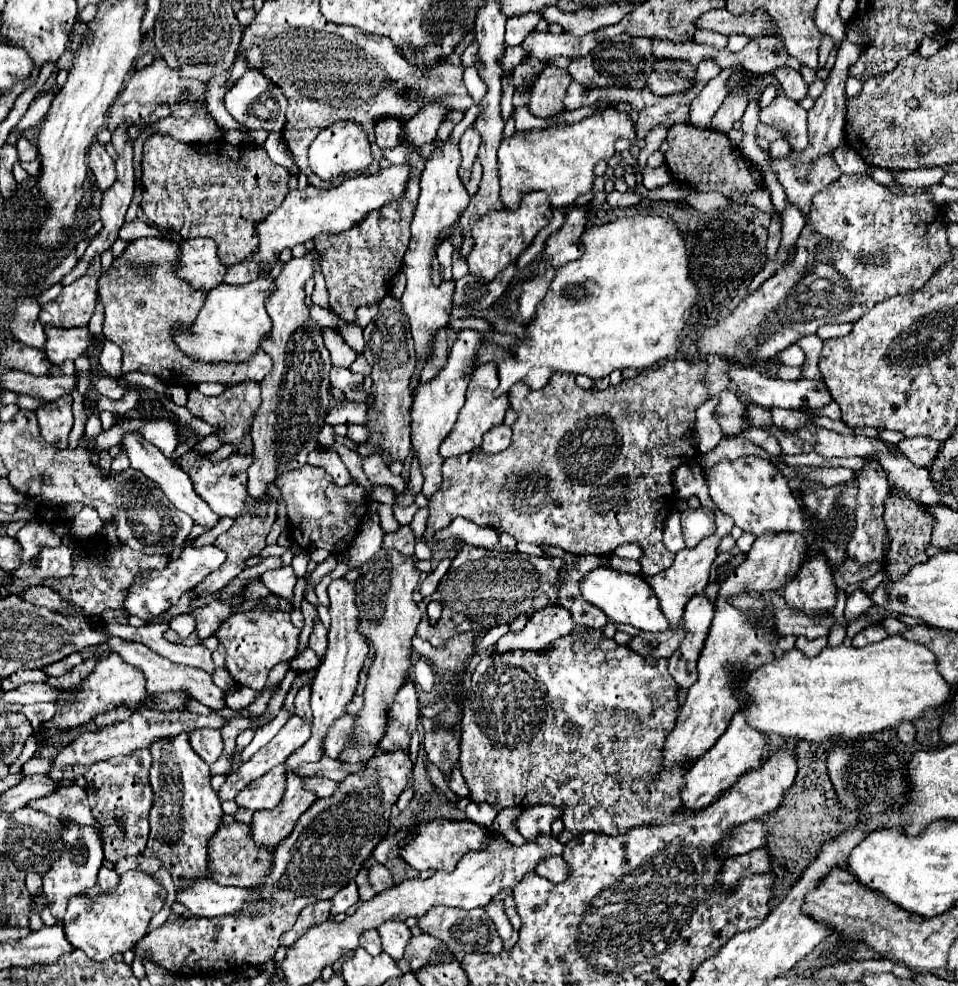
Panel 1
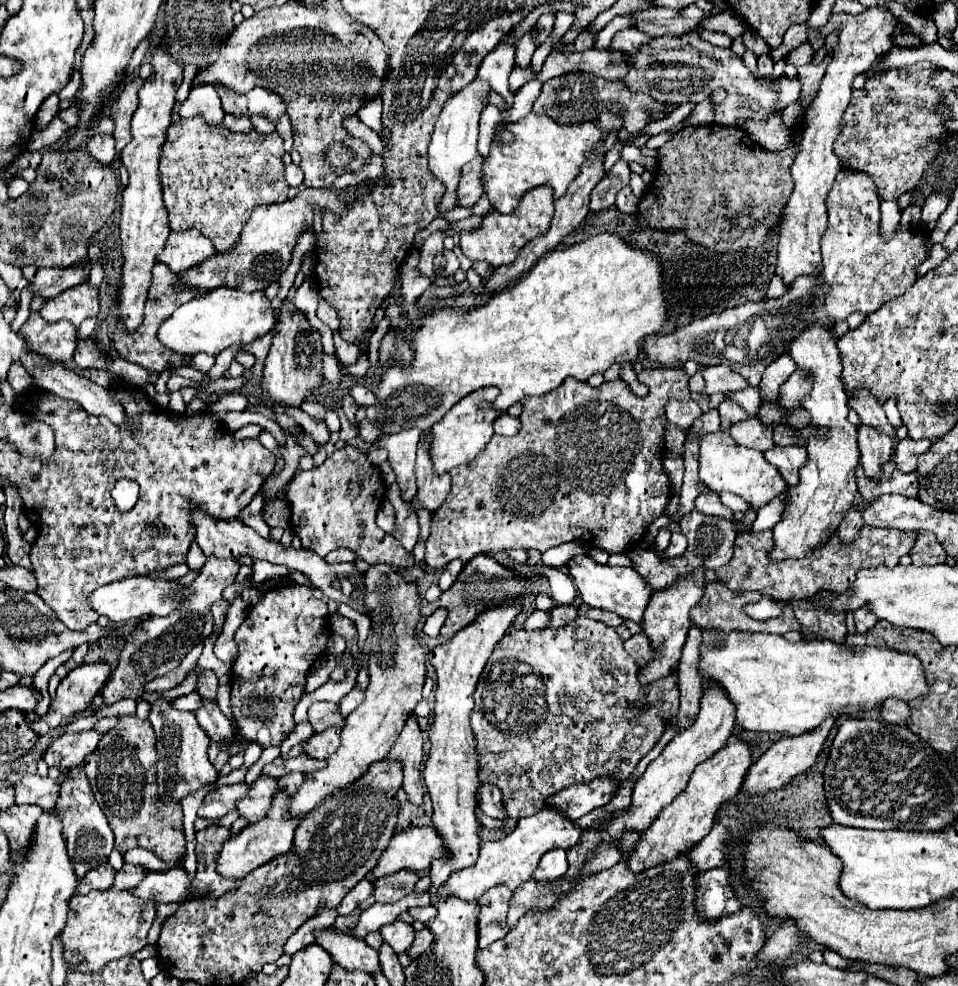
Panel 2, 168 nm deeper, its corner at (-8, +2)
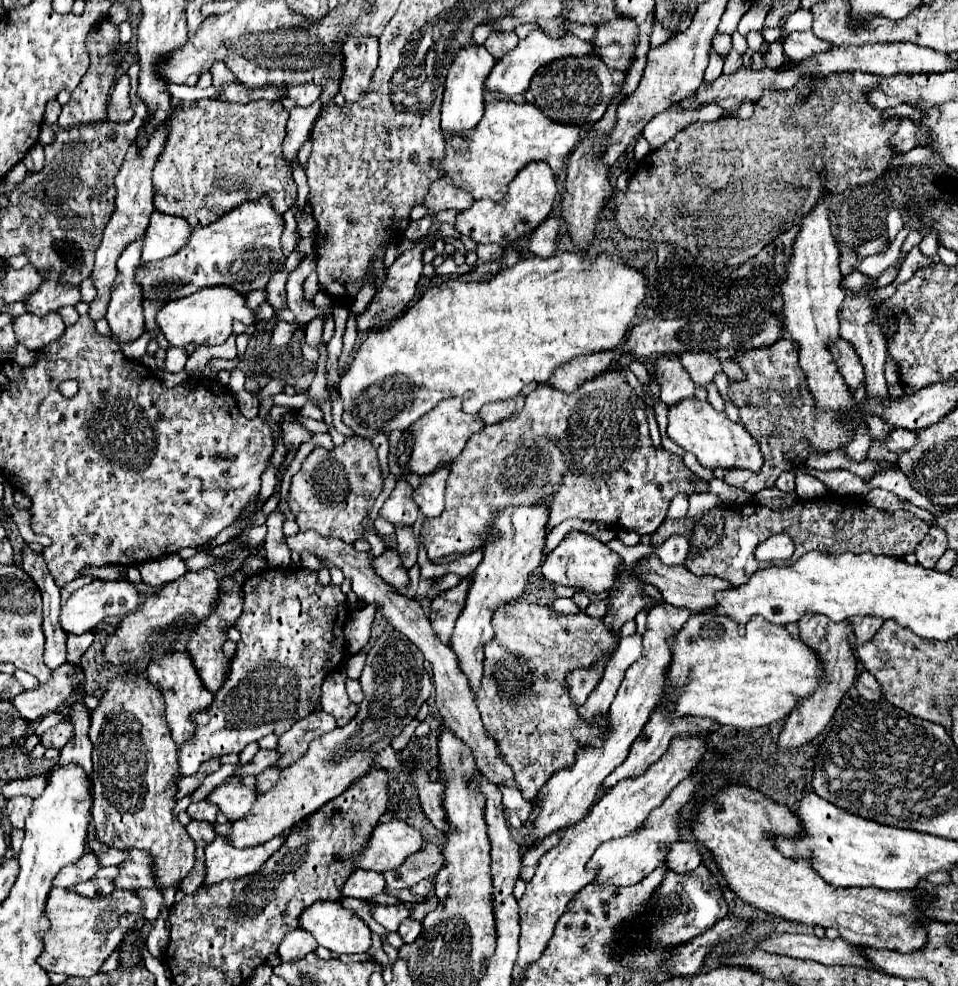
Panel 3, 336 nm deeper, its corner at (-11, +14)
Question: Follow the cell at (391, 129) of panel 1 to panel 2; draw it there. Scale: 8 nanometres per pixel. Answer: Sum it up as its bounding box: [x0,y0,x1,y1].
[358,98,384,136]

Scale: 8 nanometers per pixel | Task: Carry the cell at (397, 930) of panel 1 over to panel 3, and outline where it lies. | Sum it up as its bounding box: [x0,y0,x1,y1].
[373,904,411,932]

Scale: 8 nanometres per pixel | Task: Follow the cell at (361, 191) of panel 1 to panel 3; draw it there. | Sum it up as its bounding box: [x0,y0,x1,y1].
[137,196,285,300]

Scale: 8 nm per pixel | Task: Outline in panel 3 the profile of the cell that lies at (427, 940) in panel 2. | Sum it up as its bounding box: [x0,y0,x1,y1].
[397,918,423,944]

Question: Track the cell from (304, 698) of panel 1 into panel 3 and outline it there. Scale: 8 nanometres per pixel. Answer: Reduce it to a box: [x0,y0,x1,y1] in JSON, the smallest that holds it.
[319,670,357,726]

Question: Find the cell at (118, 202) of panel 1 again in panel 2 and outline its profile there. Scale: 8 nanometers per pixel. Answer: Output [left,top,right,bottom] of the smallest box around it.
[28,262,90,300]

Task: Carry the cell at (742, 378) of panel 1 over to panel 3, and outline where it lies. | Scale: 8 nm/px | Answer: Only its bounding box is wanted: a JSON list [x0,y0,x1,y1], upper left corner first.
[679,352,723,388]

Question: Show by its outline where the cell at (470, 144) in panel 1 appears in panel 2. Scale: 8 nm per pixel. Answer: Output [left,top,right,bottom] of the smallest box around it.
[458,154,482,208]

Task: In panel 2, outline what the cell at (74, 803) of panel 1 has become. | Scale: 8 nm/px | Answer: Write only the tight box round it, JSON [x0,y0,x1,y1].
[14,774,58,810]

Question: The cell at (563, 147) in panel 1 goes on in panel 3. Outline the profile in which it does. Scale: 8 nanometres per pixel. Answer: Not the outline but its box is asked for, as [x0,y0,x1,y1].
[439,92,581,200]

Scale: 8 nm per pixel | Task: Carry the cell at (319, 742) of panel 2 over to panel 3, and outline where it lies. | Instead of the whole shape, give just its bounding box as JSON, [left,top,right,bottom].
[277,710,335,768]

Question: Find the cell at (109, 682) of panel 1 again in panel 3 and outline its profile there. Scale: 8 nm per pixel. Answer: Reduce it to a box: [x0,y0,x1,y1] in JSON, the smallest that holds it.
[13,662,79,722]

